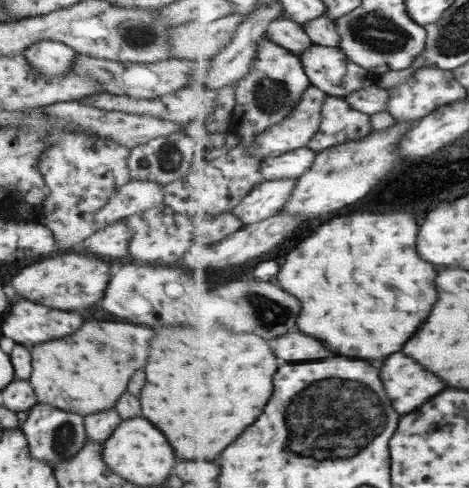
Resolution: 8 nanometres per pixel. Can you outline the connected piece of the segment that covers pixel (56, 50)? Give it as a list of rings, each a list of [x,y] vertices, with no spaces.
[[[40,40],[30,44],[21,55],[30,63],[33,73],[51,77],[67,73],[76,54],[72,48],[59,42]]]

